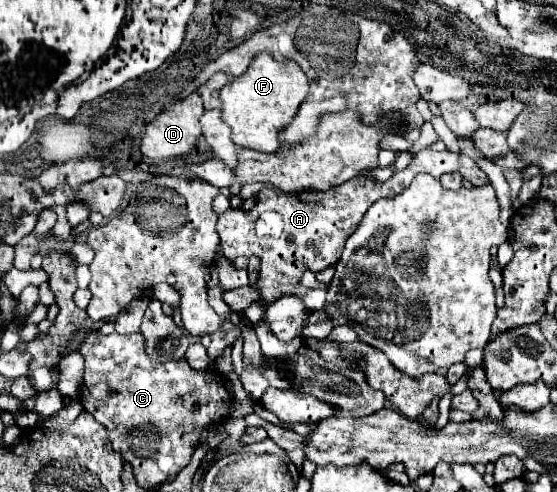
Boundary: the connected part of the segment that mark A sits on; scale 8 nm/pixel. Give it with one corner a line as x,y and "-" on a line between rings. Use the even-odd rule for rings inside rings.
423,149
417,155
413,155
411,163
403,171
395,173
385,183
355,177
329,191
279,195
275,191
263,189
257,193
257,203
249,211
225,211
223,215
219,215
217,231
221,237
221,251
231,261
235,261
241,255
257,255
261,259
259,277
255,283
251,283
251,287
259,291
257,301
263,303
263,309
267,309
273,301
285,295
305,297
307,289
301,285
303,273
307,269
317,273
327,269
329,265
335,265
341,257
349,233
353,233
353,229
361,223
361,217
375,201
401,195
419,173
441,177
443,173
451,173
457,169
459,153
437,153
431,149

